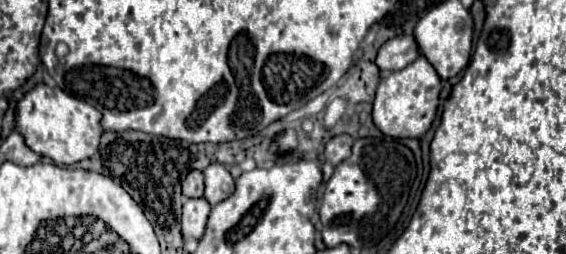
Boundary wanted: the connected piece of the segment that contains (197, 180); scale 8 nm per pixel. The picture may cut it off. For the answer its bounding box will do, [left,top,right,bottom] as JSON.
[183,172,203,198]

